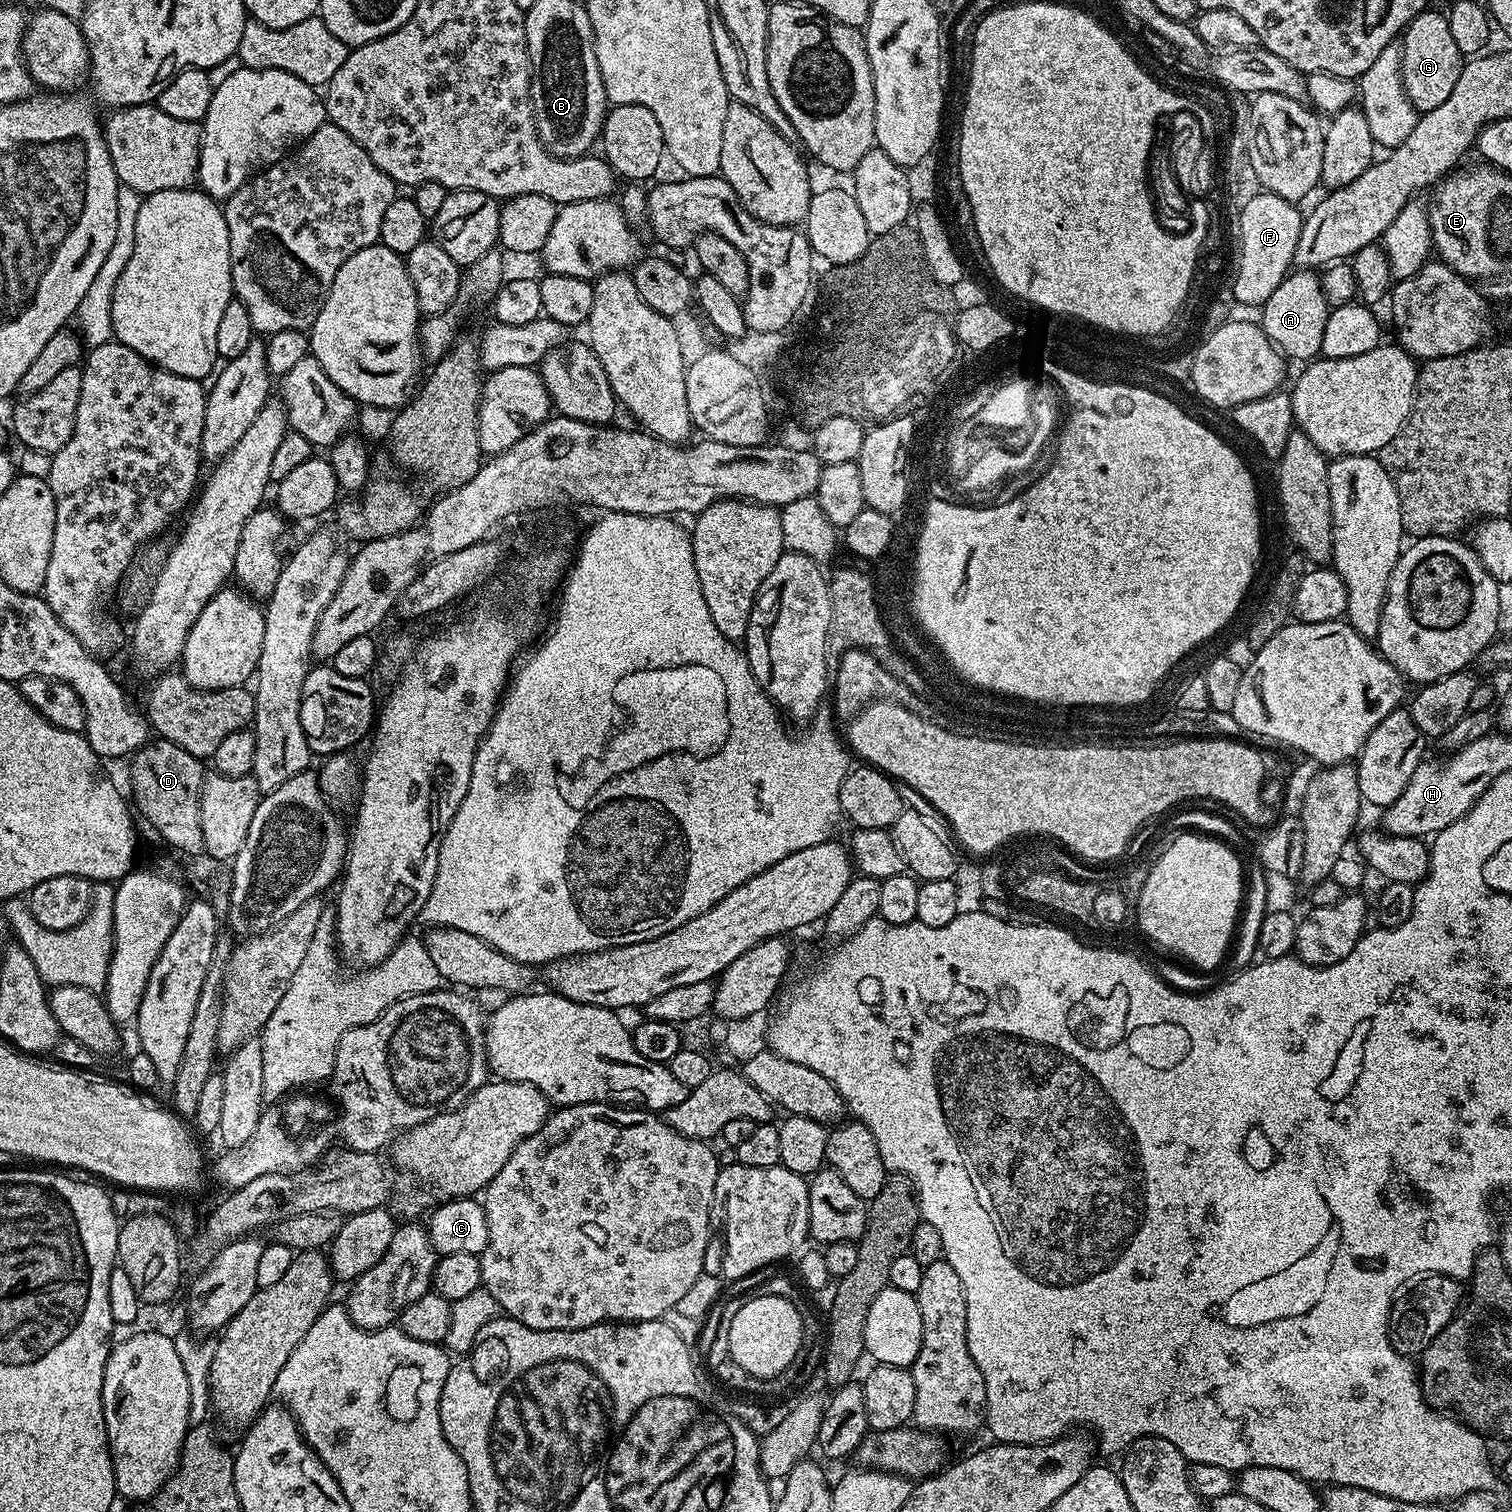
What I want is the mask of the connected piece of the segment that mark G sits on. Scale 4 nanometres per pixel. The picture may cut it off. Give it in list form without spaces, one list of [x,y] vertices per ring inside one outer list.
[[[1425,10],[1416,15],[1404,29],[1399,41],[1404,89],[1420,114],[1434,110],[1434,106],[1442,106],[1442,102],[1446,102],[1466,63],[1450,34],[1447,15],[1443,11],[1432,11]]]

